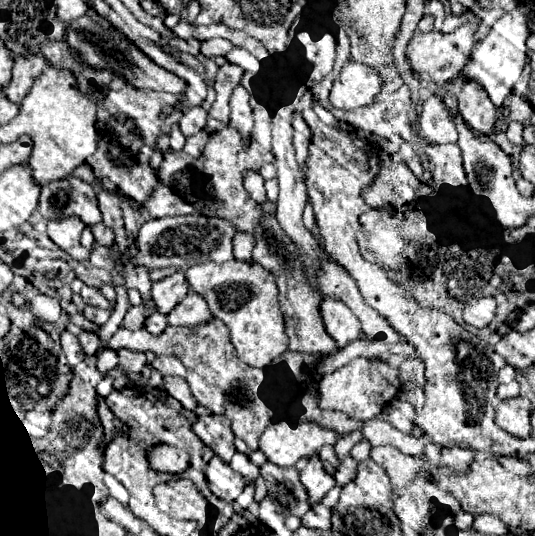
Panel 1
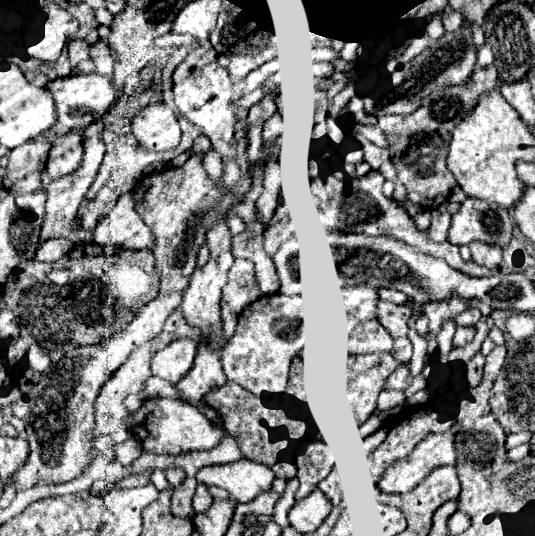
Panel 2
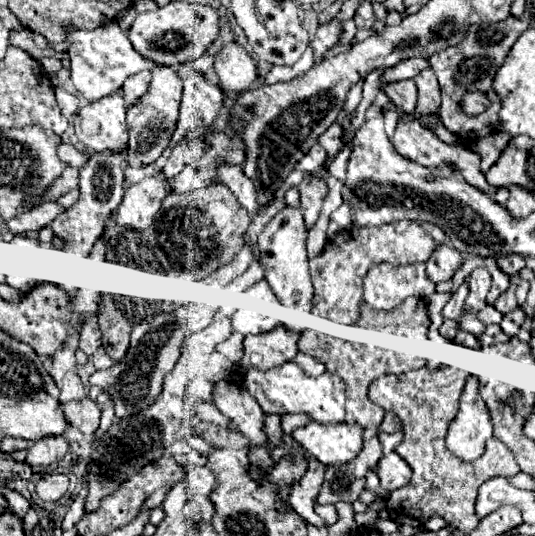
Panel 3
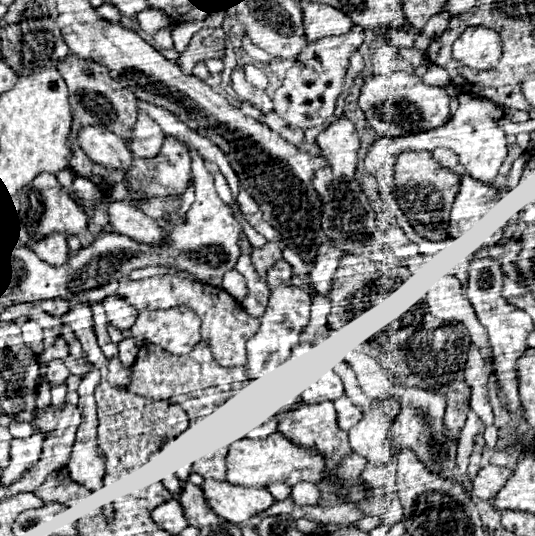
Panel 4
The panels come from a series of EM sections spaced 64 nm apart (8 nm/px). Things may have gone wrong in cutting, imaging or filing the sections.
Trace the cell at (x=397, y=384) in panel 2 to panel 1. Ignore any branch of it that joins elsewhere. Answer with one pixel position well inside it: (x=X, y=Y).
(x=171, y=367)

